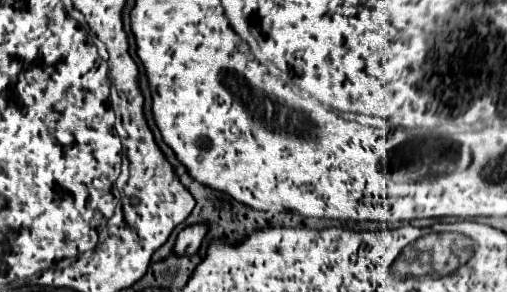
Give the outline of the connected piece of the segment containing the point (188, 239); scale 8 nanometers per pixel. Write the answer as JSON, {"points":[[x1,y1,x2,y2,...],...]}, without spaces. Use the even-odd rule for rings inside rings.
{"points":[[190,225,190,227,182,229,176,237,174,255,178,255,178,257,194,255,200,249,204,235,206,235,206,225]]}

